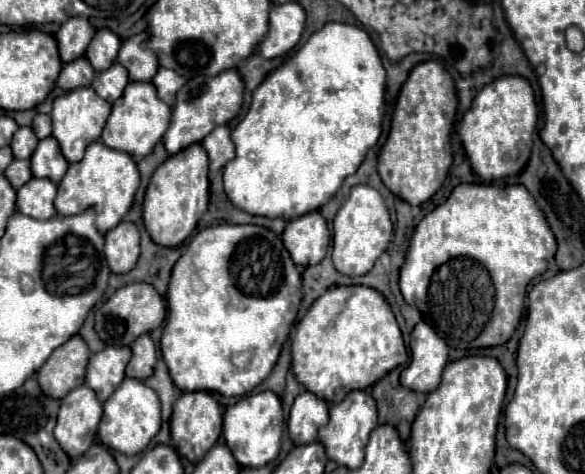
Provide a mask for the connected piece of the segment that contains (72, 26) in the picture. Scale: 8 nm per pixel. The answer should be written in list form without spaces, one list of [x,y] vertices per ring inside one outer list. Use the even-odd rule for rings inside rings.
[[[70,17],[64,25],[60,25],[56,33],[56,41],[62,63],[82,57],[92,37],[94,37],[94,27],[88,23],[86,17]]]

